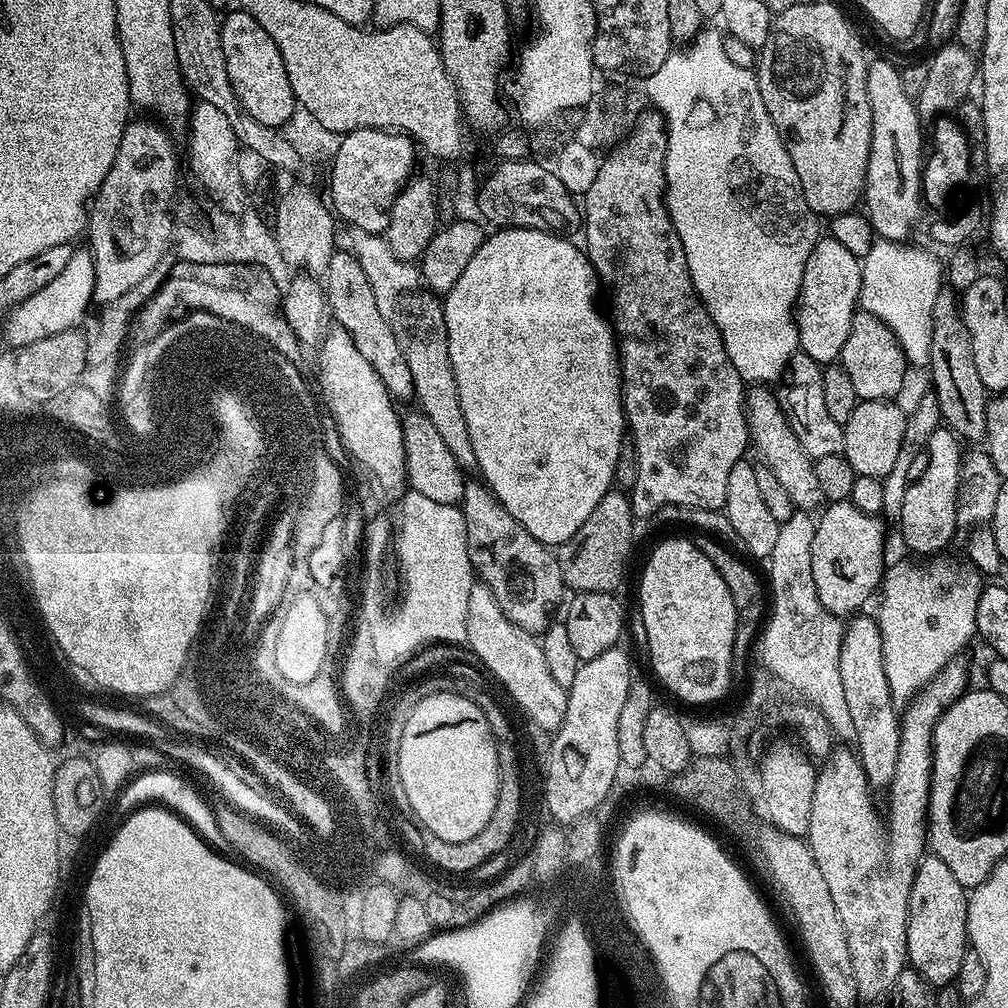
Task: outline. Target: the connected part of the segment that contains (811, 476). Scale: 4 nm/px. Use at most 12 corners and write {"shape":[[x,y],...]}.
{"shape":[[764,386],[745,395],[754,452],[796,509],[825,503],[814,461]]}

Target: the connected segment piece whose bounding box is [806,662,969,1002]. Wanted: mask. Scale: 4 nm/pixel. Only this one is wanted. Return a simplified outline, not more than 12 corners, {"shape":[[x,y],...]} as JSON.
{"shape":[[946,665],[903,709],[888,832],[857,753],[819,765],[806,843],[860,1000],[906,971]]}

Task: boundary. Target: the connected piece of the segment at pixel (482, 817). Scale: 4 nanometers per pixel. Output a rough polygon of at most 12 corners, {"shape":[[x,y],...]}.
{"shape":[[434,693],[402,731],[411,815],[446,842],[490,822],[485,709]]}

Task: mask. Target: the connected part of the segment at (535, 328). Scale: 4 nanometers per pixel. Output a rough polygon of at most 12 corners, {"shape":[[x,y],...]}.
{"shape":[[485,235],[443,297],[476,468],[565,544],[626,443],[598,273]]}

